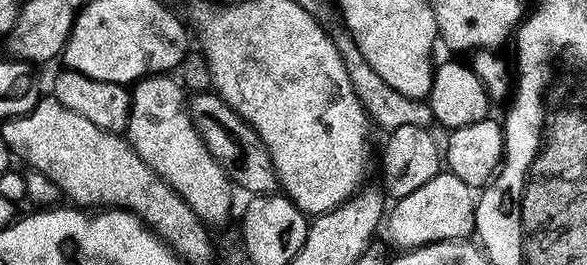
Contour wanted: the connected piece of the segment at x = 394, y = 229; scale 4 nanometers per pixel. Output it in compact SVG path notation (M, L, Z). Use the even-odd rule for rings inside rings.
M450 173L430 177L430 181L414 189L414 193L395 200L386 215L388 239L396 249L425 247L428 243L441 243L447 239L467 240L475 226L476 199L473 188Z

